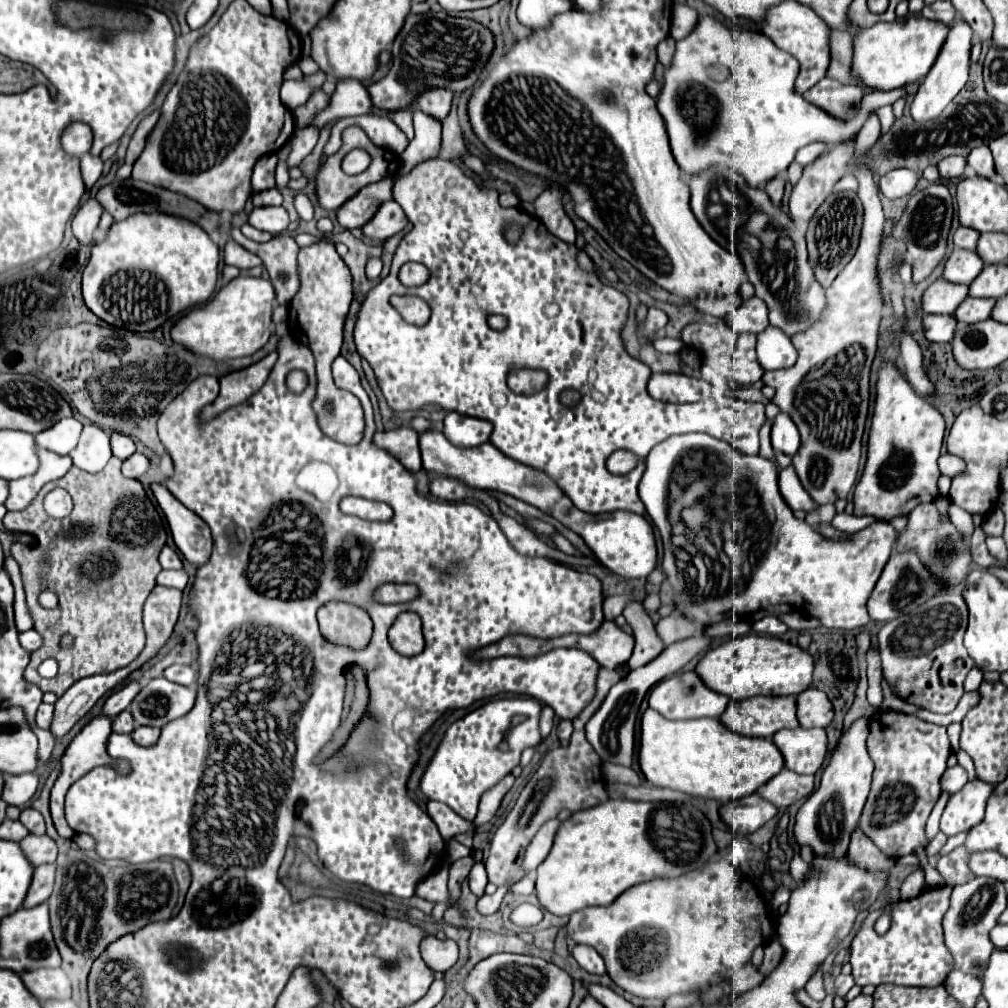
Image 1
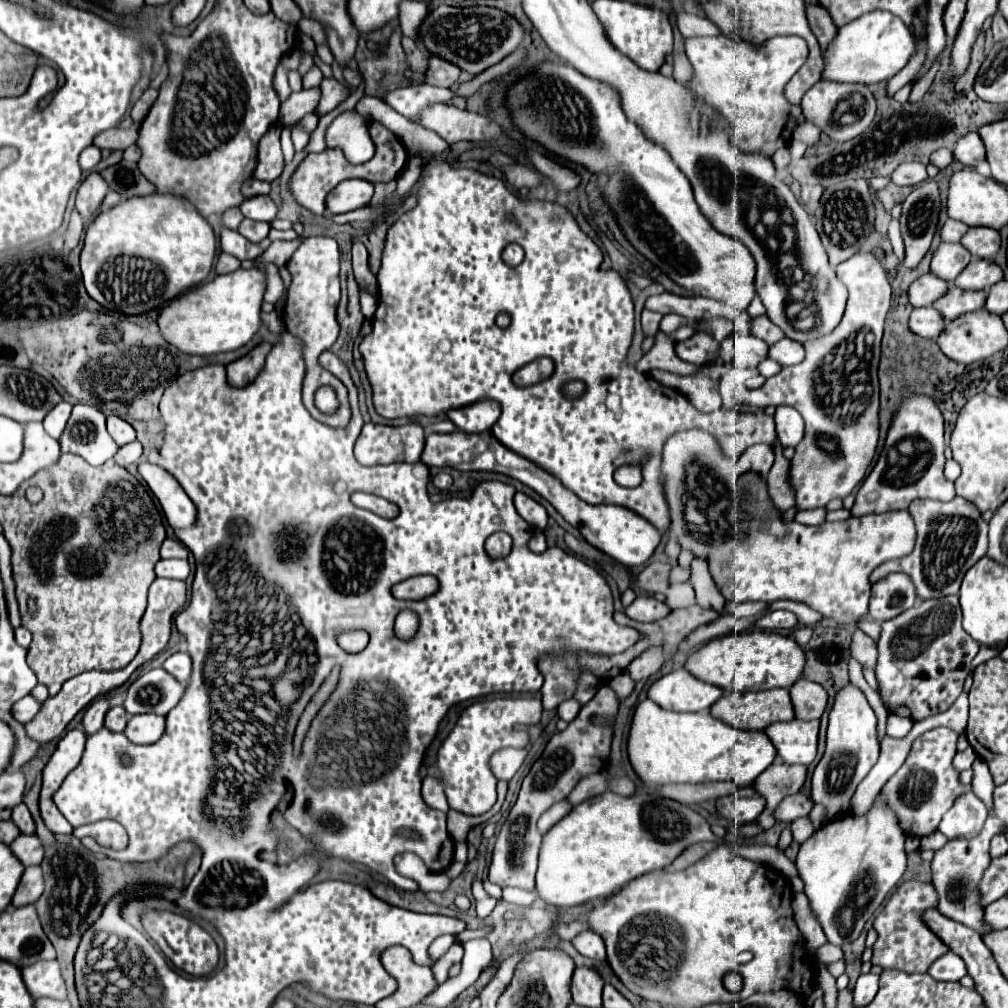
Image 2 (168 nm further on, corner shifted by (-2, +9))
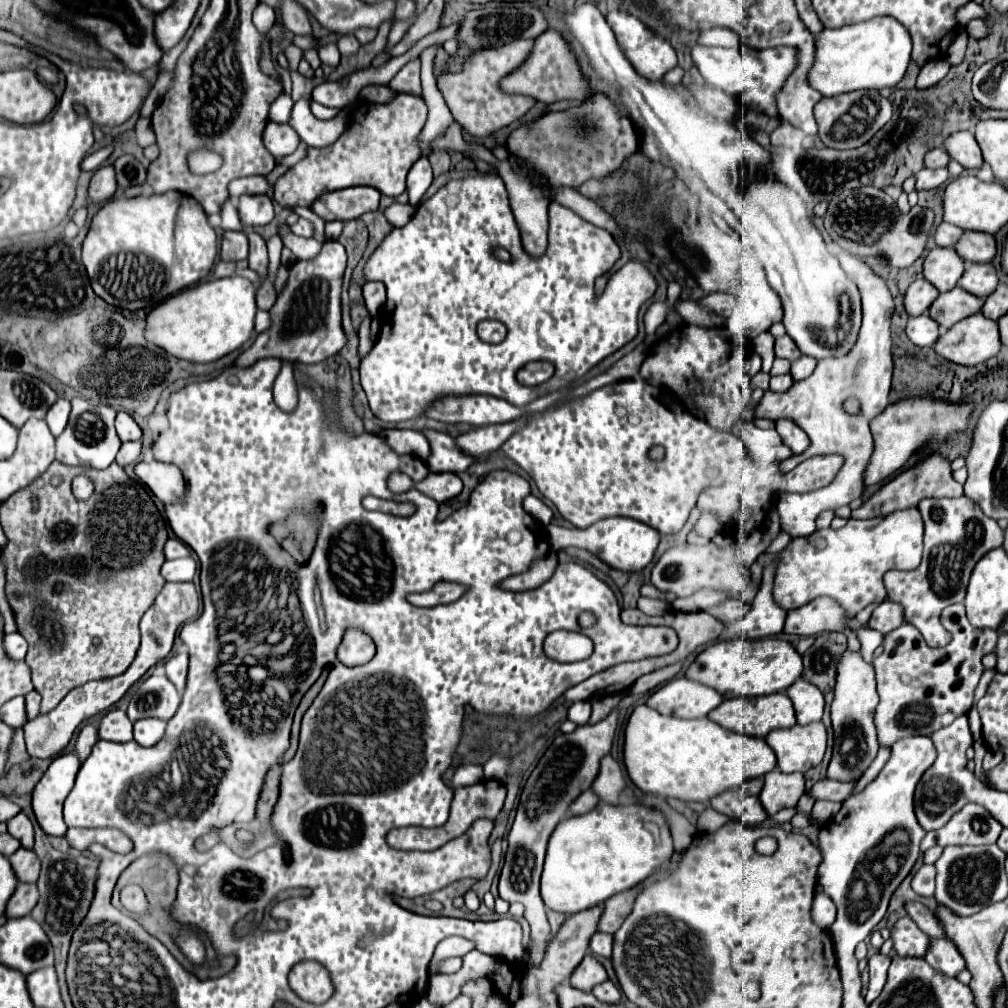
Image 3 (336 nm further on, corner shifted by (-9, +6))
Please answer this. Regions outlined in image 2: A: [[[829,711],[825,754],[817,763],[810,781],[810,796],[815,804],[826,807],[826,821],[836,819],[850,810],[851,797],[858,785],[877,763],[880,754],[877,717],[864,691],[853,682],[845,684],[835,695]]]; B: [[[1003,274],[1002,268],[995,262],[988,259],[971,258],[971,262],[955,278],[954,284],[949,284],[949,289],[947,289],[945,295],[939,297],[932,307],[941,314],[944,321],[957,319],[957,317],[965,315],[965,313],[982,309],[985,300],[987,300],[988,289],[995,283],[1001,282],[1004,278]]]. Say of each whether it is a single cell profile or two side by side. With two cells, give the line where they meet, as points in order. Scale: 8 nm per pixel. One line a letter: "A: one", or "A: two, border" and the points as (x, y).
A: one
B: two, border (954, 283), (960, 288), (984, 290), (987, 292)

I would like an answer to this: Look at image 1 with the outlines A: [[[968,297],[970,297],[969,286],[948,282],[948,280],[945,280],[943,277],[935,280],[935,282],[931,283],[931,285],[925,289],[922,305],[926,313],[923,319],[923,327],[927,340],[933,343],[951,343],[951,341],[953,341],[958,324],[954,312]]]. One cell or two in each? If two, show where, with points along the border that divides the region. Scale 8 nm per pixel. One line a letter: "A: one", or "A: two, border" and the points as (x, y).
A: two, border (926, 315), (929, 313), (953, 315)

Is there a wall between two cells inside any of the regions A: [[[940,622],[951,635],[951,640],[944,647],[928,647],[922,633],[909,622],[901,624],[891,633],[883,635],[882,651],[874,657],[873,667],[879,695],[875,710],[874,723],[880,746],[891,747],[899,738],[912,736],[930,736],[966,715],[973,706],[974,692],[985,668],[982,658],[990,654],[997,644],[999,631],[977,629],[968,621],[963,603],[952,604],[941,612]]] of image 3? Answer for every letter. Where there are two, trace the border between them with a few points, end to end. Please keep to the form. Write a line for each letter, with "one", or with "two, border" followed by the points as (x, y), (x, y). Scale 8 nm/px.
A: one

